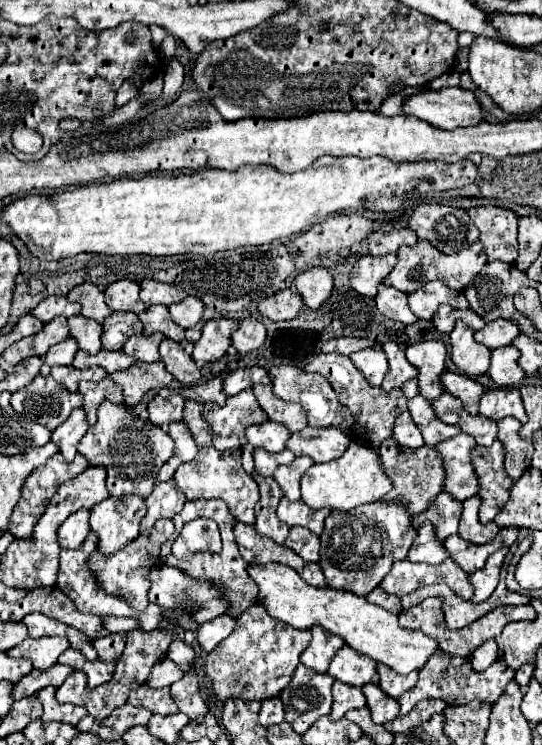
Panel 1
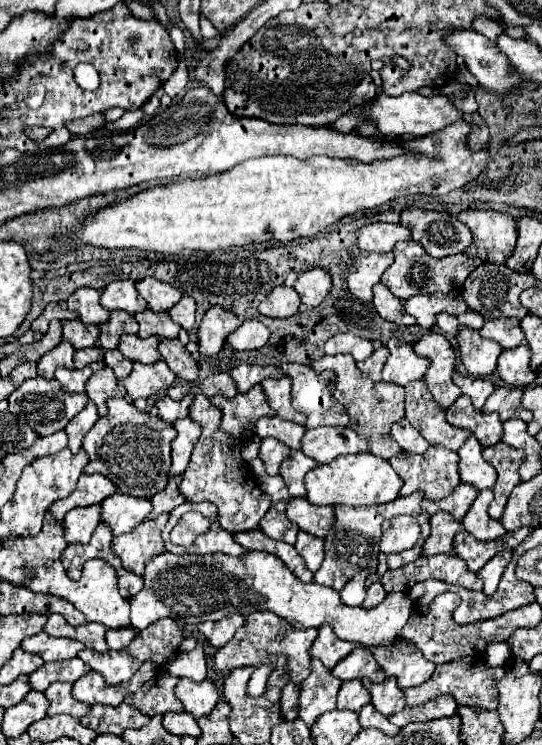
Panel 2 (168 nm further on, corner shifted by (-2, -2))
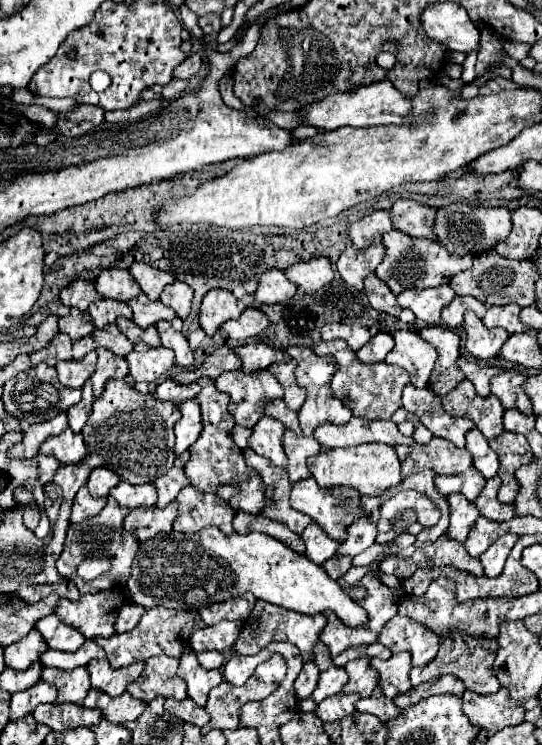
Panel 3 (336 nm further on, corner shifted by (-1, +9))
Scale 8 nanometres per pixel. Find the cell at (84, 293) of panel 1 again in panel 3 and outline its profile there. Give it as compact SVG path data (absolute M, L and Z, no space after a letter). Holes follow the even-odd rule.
M75 280L67 288L61 290L59 300L63 306L75 306L81 312L87 312L89 304L95 300L101 300L99 292L95 290L95 284L91 280Z

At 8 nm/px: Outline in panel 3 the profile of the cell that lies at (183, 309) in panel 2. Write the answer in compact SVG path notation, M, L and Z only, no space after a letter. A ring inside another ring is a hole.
M175 280L173 284L169 284L163 290L163 294L161 294L161 302L165 306L173 308L177 312L177 316L183 318L183 320L191 312L191 300L193 300L193 290L187 284L179 282L179 280Z

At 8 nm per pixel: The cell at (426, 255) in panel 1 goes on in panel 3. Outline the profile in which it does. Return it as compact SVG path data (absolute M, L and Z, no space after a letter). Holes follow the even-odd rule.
M399 230L385 232L381 240L385 246L385 256L383 256L383 262L377 266L375 274L391 288L395 296L411 288L431 288L431 286L449 284L451 276L455 276L457 272L469 270L473 264L473 256L447 254L439 242L433 242L427 238L411 238Z

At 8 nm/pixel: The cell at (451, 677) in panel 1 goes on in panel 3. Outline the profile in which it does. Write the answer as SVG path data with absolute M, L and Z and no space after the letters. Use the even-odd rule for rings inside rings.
M453 632L451 636L443 636L441 638L441 646L439 646L439 652L435 656L435 660L423 668L411 668L409 676L411 676L411 684L413 686L419 686L421 682L429 682L429 680L435 680L443 674L453 674L457 676L459 680L465 682L465 688L471 690L471 692L477 692L477 694L493 694L501 688L497 676L493 674L493 660L497 656L497 638L471 638L465 634L465 640L463 640L463 634L461 632Z

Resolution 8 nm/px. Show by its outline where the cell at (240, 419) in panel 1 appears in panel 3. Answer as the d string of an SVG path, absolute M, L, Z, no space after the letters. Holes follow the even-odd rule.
M243 370L225 372L215 380L215 384L221 392L229 394L229 412L235 422L245 428L251 428L261 420L267 402L283 398L283 386L269 370L253 374Z

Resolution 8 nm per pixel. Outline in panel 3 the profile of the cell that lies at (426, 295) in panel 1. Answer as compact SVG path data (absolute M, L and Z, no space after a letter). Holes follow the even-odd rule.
M449 284L427 288L427 290L405 290L397 296L401 308L409 308L419 320L427 324L441 322L441 310L451 304L455 292Z

